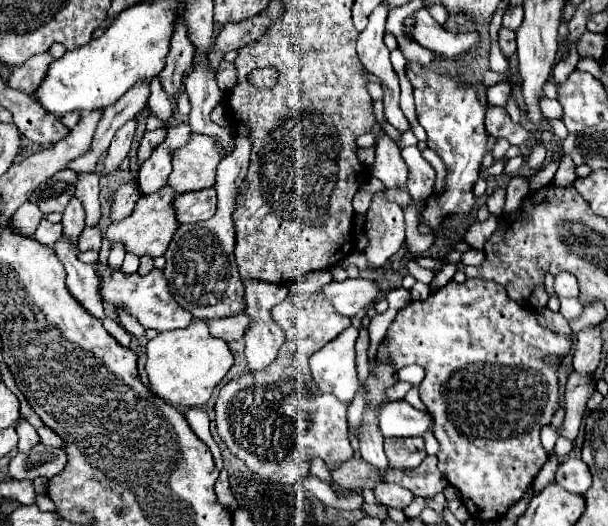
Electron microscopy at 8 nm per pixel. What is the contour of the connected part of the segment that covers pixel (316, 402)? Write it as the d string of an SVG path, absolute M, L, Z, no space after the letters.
M300 294L286 298L282 304L272 308L272 318L284 330L284 344L276 356L276 360L264 368L264 372L244 372L220 388L220 394L214 404L216 414L216 428L220 438L224 440L230 454L240 458L252 472L264 476L268 480L280 484L296 484L300 478L308 474L308 456L320 456L326 462L326 468L332 470L340 466L344 460L352 458L352 446L348 440L348 424L346 424L346 410L348 406L336 400L332 394L320 394L312 380L308 358L322 348L326 342L334 340L350 326L350 318L340 316L322 296L318 294Z

